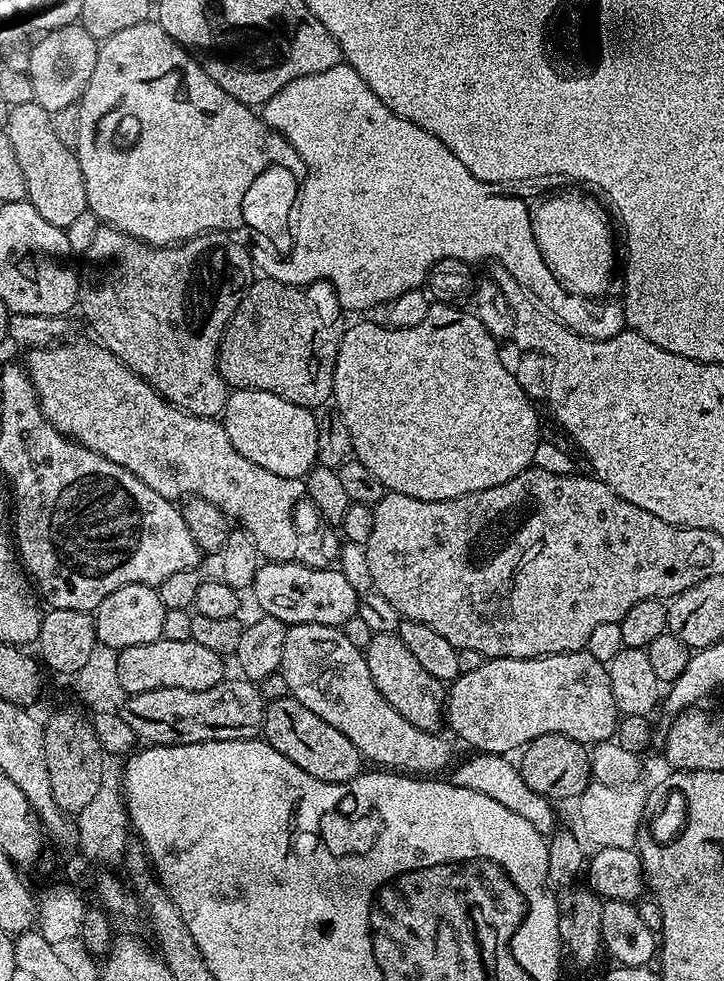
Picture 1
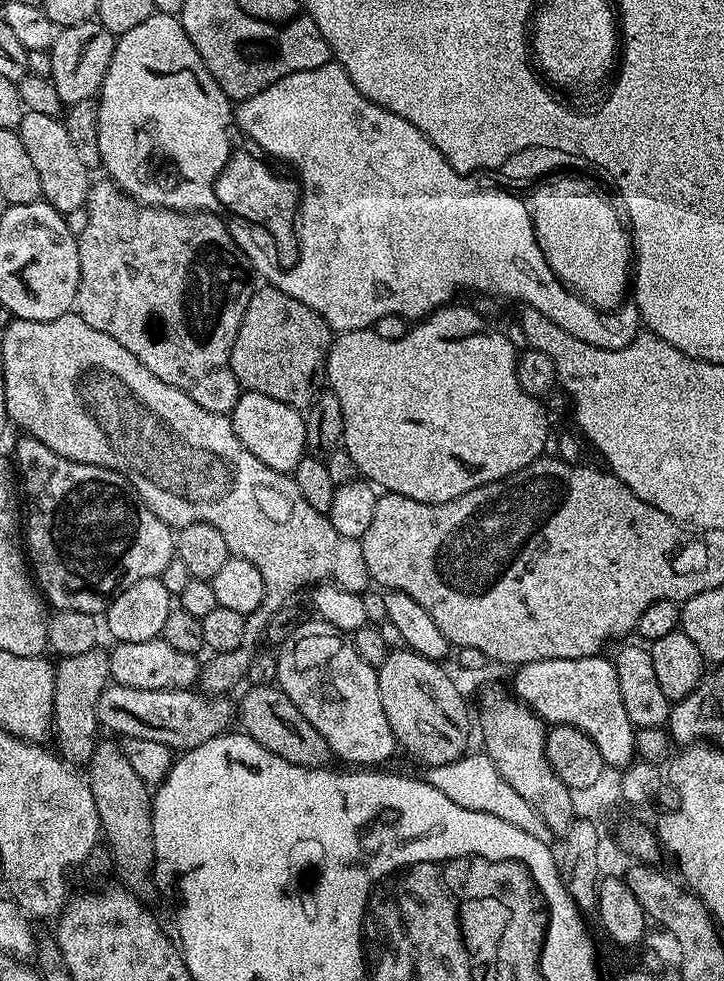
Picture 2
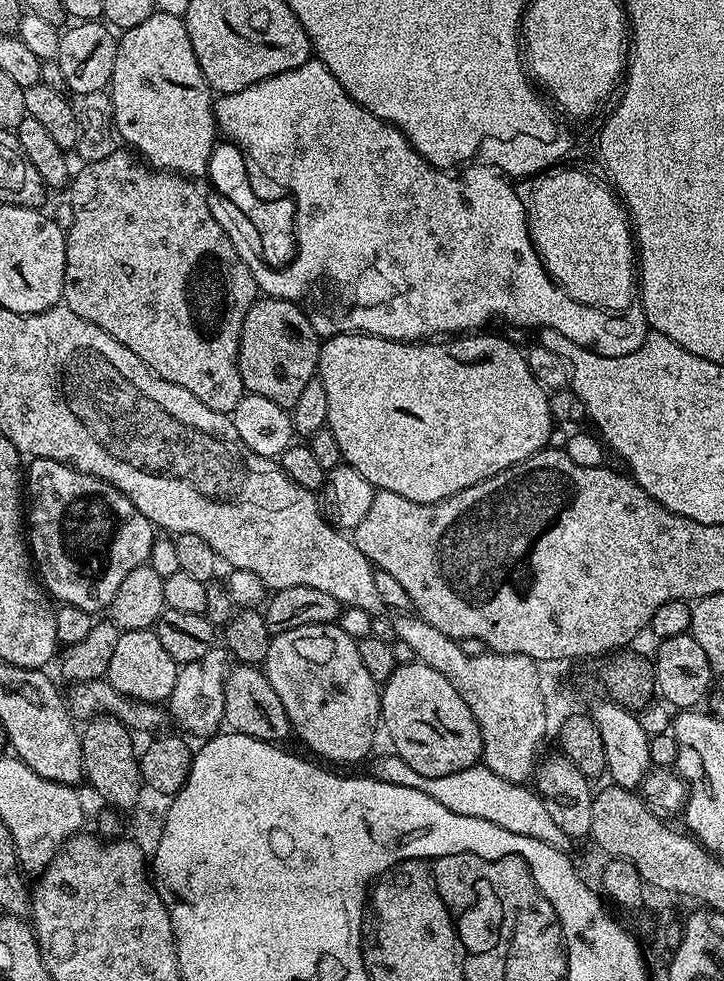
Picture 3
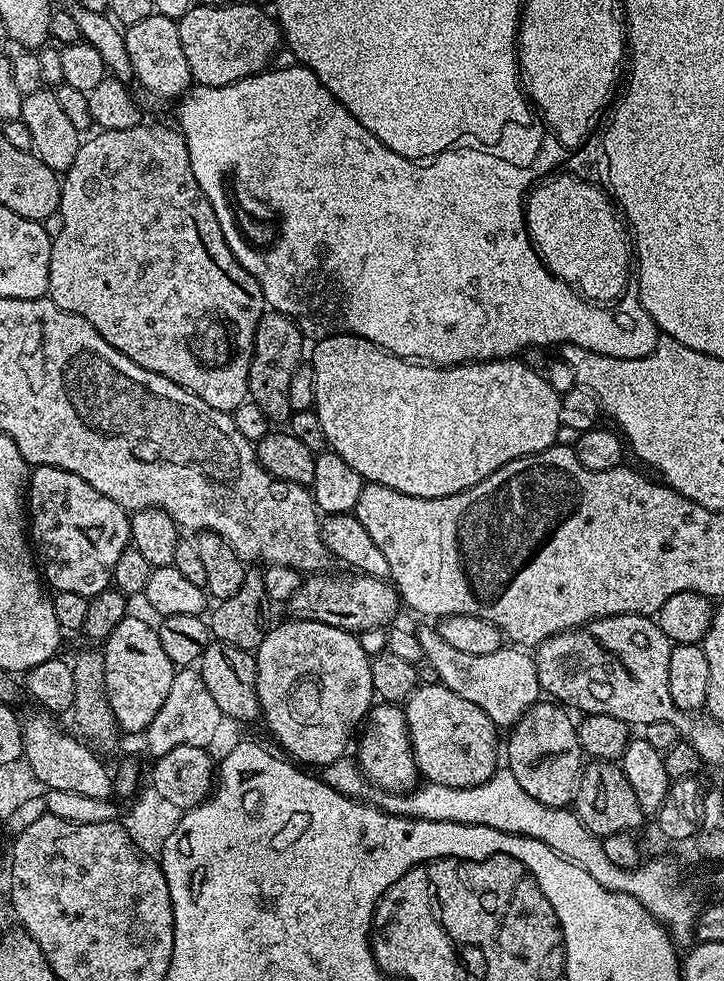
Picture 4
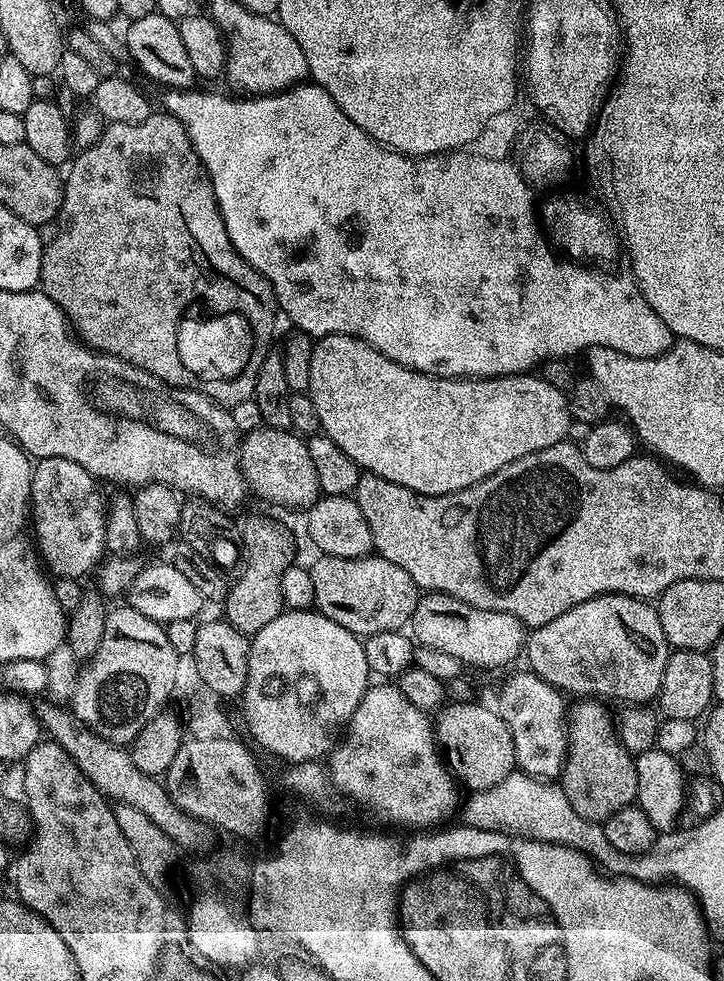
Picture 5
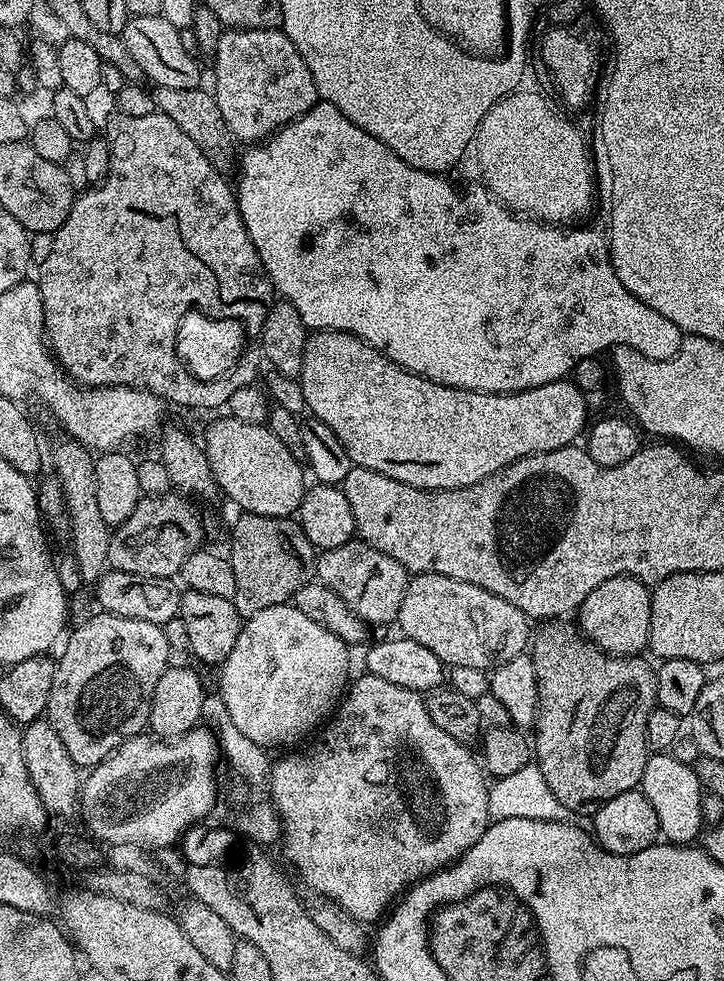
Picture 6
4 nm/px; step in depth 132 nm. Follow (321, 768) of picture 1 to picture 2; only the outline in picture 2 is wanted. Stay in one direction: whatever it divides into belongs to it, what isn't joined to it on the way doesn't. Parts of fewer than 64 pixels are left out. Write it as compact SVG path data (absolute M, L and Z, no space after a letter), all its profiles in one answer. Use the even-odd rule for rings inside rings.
M249 687L247 691L248 693L238 700L238 724L244 727L241 729L246 735L254 738L254 742L258 742L263 748L270 750L270 754L303 768L323 768L329 763L328 759L333 759L334 753L326 742L326 738L322 738L322 734L318 734L318 730L314 730L314 726L310 726L310 722L306 722L306 718L298 710L298 706L294 706L294 702L290 702L288 695L281 692L279 687Z

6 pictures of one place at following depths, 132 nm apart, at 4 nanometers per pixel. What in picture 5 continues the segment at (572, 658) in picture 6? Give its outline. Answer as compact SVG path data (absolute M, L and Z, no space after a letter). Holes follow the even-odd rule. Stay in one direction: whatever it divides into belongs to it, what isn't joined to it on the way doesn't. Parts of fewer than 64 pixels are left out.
M584 698L576 703L580 704L573 708L571 705L566 716L568 749L558 783L572 809L582 814L582 818L603 822L610 819L612 813L629 807L635 801L638 790L636 762L633 753L622 746L613 713L611 716L599 699Z

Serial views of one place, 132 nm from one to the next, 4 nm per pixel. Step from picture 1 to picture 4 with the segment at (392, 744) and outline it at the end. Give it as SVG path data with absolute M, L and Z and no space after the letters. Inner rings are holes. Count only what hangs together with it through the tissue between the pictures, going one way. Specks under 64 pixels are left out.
M288 618L285 619L285 621L285 624L280 624L277 628L272 629L269 627L267 631L265 631L264 640L256 647L254 653L256 657L256 689L258 690L262 720L263 723L268 723L268 728L272 731L273 738L285 748L283 751L287 753L293 761L299 762L301 765L317 764L317 766L323 766L330 762L334 762L337 758L345 755L345 753L349 751L348 743L350 743L351 740L353 743L354 740L352 728L359 729L361 725L363 725L370 709L373 707L374 693L371 684L372 661L362 650L359 639L357 639L353 633L345 630L345 628L326 626L322 622L314 622L313 620L294 620Z

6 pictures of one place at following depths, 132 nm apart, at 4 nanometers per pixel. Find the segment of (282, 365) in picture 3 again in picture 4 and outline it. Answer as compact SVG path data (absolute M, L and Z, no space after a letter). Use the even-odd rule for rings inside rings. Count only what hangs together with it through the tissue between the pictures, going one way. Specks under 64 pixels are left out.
M265 311L264 316L258 322L258 330L254 338L254 350L252 361L248 371L248 395L251 403L266 414L269 421L287 421L293 411L290 406L290 378L302 367L300 355L306 352L306 337L300 331L296 321L289 316L283 316L281 312Z

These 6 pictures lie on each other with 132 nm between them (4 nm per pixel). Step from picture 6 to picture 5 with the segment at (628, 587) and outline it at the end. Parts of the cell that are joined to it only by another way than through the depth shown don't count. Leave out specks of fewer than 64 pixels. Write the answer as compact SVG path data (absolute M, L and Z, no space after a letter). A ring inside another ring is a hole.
M603 592L601 596L576 604L566 610L566 614L558 614L554 622L531 629L526 636L527 667L559 688L561 693L577 692L580 698L624 700L620 702L632 704L652 702L659 697L662 670L666 670L669 651L670 645L666 634L662 634L662 622L655 607L647 599L617 592Z

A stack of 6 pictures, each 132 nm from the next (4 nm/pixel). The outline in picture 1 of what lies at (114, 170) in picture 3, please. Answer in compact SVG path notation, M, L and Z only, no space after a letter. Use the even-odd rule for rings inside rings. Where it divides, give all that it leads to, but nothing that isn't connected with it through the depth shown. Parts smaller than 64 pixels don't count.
M101 226L97 228L86 253L86 259L90 263L96 264L92 268L92 276L96 281L93 284L85 283L81 287L78 308L79 311L84 311L84 316L88 319L89 326L96 331L95 339L103 344L105 348L109 348L131 372L136 372L141 378L147 380L164 399L175 404L178 408L183 408L191 416L219 417L223 413L230 395L228 383L222 378L218 367L218 349L222 339L221 332L232 321L232 317L235 316L240 305L240 297L244 295L244 292L251 286L254 279L251 254L238 241L232 239L236 238L226 232L202 232L200 235L177 243L175 246L157 246L148 244L147 241L140 240L137 236L131 236L122 231L121 228Z

